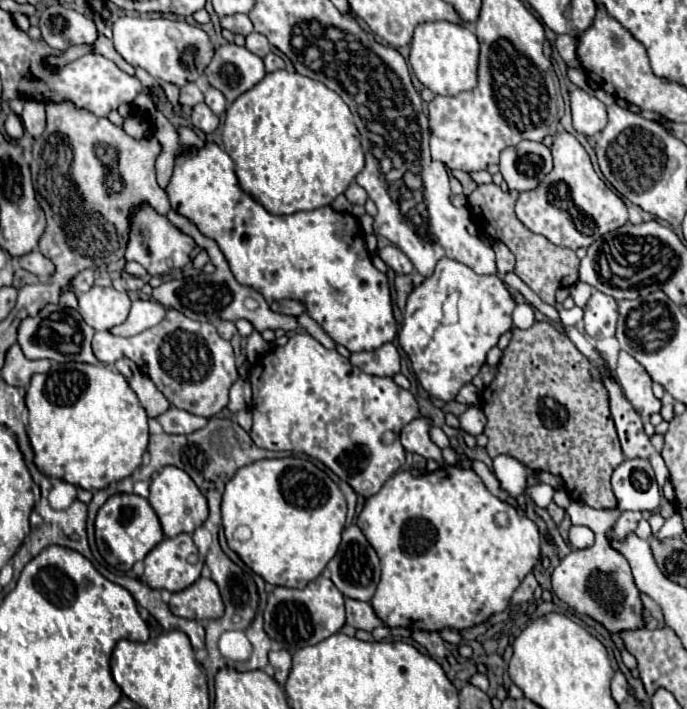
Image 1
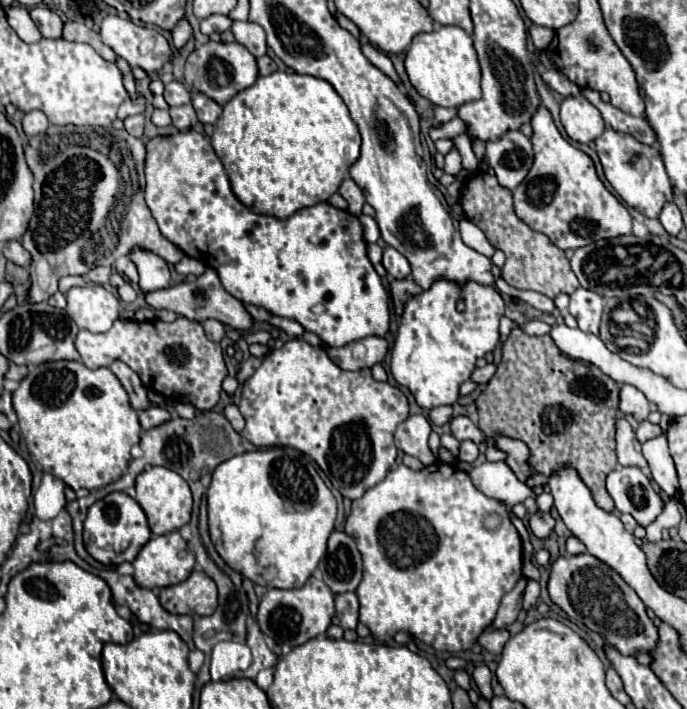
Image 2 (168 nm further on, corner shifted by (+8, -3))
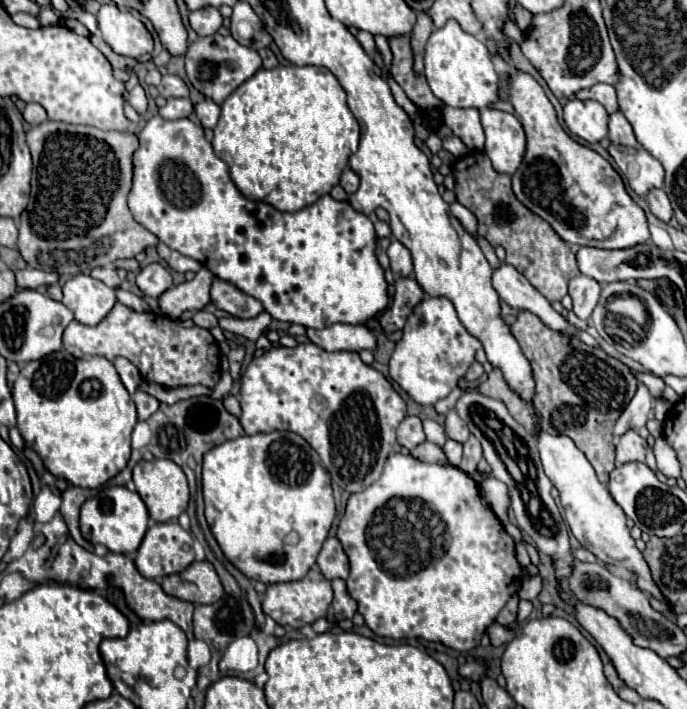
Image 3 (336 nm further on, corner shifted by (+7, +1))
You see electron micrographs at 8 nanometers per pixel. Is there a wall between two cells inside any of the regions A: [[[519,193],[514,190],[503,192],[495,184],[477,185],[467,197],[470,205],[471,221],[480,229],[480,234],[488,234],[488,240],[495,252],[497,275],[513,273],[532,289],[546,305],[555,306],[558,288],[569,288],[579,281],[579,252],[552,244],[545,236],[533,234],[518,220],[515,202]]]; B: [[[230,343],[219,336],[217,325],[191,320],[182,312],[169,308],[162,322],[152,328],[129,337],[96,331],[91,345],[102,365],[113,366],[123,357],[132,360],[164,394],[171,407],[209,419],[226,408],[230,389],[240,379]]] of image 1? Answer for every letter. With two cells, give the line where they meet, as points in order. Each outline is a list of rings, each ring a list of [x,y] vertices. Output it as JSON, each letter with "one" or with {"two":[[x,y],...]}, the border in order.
{"A":{"two":[[492,241],[499,240],[509,249],[514,257],[513,272]]},"B":"one"}

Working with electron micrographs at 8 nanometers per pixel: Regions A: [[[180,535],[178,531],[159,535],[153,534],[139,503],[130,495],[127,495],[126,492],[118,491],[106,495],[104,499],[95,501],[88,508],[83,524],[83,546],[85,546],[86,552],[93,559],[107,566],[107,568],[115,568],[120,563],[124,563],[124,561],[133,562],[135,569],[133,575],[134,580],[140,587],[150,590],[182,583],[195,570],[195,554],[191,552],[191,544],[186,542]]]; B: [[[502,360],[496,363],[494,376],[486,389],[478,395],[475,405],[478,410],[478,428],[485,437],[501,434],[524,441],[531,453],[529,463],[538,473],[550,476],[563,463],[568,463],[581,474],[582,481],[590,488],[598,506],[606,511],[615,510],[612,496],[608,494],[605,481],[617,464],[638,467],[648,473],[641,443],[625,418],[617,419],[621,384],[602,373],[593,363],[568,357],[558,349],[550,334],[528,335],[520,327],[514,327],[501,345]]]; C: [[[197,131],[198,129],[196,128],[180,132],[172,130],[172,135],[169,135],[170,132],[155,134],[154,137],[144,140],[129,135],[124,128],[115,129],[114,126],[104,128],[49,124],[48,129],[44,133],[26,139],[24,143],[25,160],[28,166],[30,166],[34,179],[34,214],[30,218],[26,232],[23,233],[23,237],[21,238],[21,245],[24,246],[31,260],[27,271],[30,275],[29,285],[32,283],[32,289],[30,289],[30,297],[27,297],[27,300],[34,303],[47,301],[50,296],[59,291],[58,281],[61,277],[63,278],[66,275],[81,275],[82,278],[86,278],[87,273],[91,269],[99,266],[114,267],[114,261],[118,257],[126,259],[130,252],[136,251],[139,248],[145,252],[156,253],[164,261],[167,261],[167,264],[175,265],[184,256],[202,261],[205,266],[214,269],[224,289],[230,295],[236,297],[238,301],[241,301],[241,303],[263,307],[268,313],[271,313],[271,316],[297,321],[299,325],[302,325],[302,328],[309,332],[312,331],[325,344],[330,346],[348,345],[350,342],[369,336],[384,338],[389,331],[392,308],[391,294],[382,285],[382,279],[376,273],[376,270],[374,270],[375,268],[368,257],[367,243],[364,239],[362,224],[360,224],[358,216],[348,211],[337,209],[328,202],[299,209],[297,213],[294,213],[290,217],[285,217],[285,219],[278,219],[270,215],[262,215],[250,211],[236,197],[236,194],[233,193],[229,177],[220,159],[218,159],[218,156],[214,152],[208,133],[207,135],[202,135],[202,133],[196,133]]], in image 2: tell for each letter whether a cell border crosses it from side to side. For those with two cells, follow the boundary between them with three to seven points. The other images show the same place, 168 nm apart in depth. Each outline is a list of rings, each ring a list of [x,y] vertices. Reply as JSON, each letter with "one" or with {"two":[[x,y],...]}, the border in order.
{"A":{"two":[[153,535],[138,550],[133,562]]},"B":{"two":[[617,419],[614,432],[614,450],[617,463]]},"C":{"two":[[144,140],[145,154],[142,167],[146,207],[158,231],[184,255]]}}

